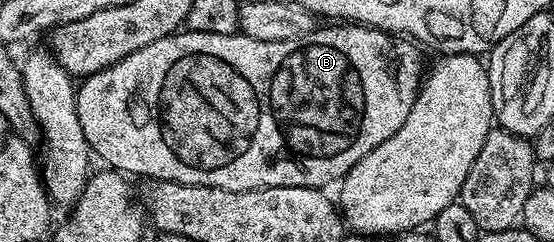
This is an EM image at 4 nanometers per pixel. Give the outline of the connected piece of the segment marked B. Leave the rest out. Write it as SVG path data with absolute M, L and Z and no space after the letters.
M333 23L330 29L314 28L313 32L296 37L295 39L283 39L275 43L267 43L259 39L251 39L245 37L241 32L232 33L231 35L211 35L210 33L190 33L188 31L178 31L169 37L159 39L155 43L147 43L147 47L143 47L139 51L135 51L131 55L127 55L122 61L117 61L111 67L107 67L103 71L93 73L89 77L84 78L76 86L77 90L77 110L79 111L79 123L83 127L83 135L87 139L90 150L94 154L97 153L105 160L104 164L114 171L120 171L122 174L130 175L134 173L137 177L145 177L144 179L152 179L155 181L174 181L175 183L187 183L188 185L202 185L203 187L219 187L223 191L247 191L248 189L266 189L267 187L311 187L312 189L320 189L329 187L329 184L340 182L345 172L351 167L355 167L355 163L359 163L359 159L363 159L363 155L367 155L367 151L371 151L375 147L379 147L379 143L383 143L387 139L391 139L391 135L395 135L395 131L399 131L399 127L403 127L403 123L407 123L407 115L411 111L411 107L417 98L417 92L421 89L423 80L423 65L421 69L421 53L412 40L406 39L401 35L386 33L384 29L375 29L372 25L358 25L356 23Z

